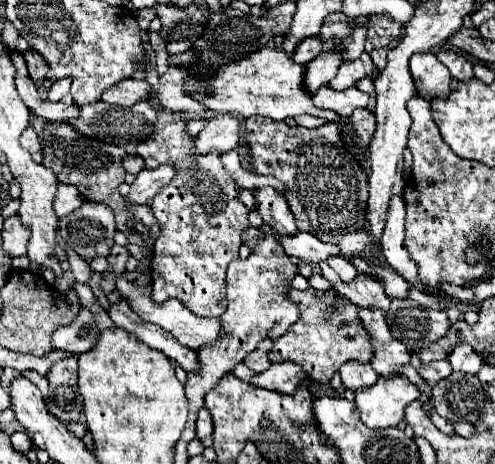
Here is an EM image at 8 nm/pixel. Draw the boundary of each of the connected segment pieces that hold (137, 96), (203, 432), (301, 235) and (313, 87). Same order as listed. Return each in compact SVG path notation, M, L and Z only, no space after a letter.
M122 80L118 82L118 86L112 86L110 90L106 90L106 94L102 94L102 100L114 106L134 106L140 100L148 100L150 96L150 84L146 80Z
M202 408L198 412L198 422L196 422L196 434L198 438L210 436L212 434L212 422L210 422L210 412L206 408Z
M296 232L292 236L286 234L274 234L274 238L282 244L284 252L288 256L294 256L302 262L320 262L326 260L330 254L338 254L338 246L334 244L324 244L316 236L308 232Z
M320 54L316 60L306 64L306 88L314 94L320 86L328 84L336 76L340 64L338 54Z

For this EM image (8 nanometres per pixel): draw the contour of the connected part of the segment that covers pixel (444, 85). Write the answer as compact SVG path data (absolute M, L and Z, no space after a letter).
M414 54L410 58L410 72L420 96L428 94L432 98L442 98L442 94L450 94L450 70L436 58L436 54Z

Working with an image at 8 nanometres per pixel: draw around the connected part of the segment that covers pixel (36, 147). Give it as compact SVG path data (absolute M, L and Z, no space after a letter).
M26 128L24 132L22 132L22 136L20 136L20 146L24 148L24 150L28 150L28 152L40 152L40 138L38 138L38 134L32 130L32 128Z

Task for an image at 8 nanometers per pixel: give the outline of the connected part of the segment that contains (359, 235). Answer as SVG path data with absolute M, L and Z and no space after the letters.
M358 230L352 234L346 234L338 246L340 246L340 254L344 256L362 256L362 252L366 250L366 246L370 244L370 234L366 234L366 230Z

